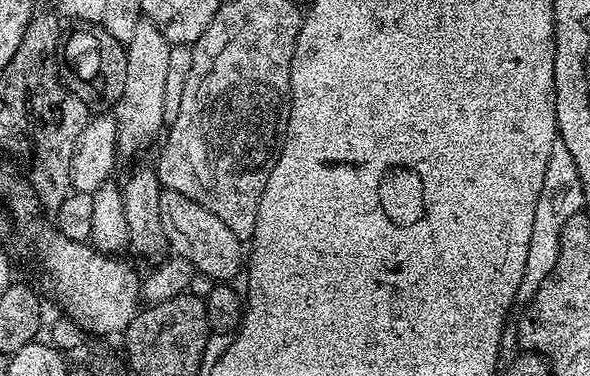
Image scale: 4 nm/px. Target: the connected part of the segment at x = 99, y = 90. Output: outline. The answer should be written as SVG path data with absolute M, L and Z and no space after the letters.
M91 25L80 35L66 36L65 59L75 63L75 71L62 72L63 83L81 101L87 103L88 108L99 109L102 103L118 105L125 93L125 69L127 68L127 48L113 37L102 25Z

